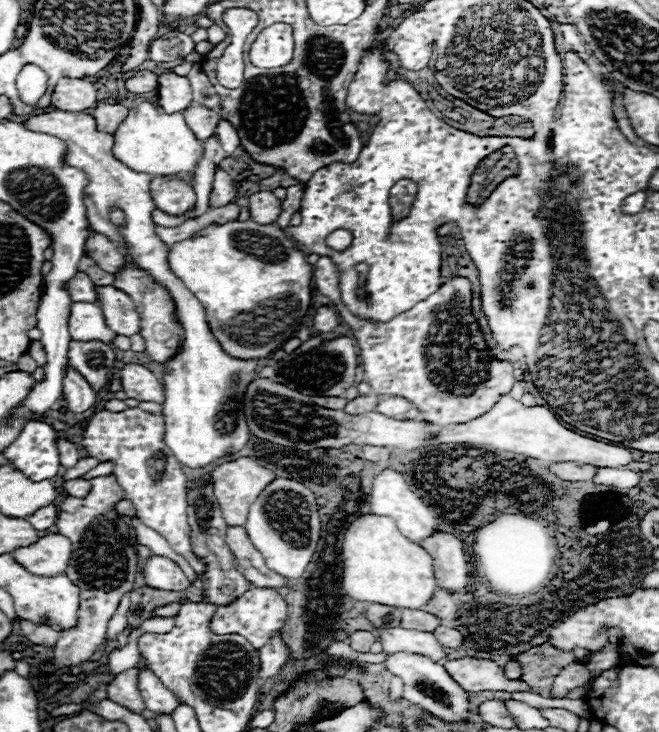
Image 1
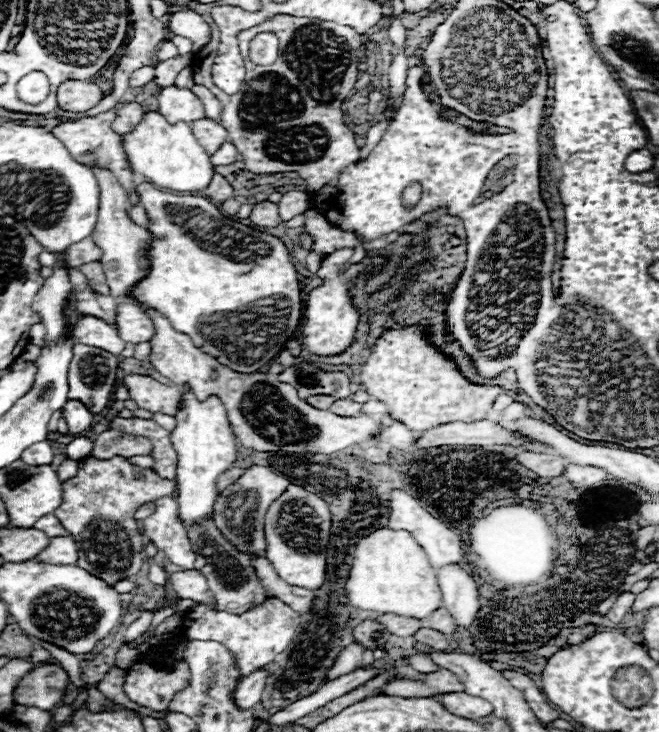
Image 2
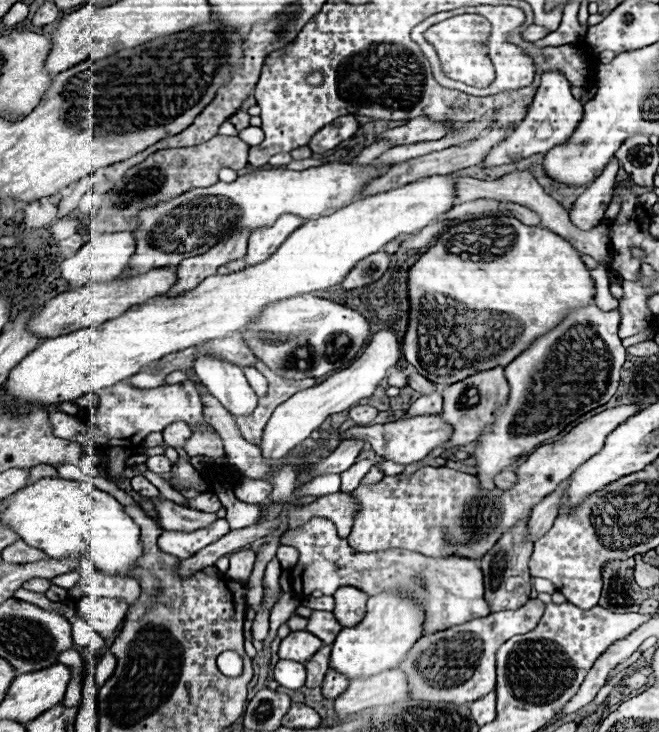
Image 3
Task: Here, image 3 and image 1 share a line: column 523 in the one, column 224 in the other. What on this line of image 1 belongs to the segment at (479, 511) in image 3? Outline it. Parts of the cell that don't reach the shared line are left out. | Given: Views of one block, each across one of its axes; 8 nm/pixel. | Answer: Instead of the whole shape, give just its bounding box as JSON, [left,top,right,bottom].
[214,458,278,526]

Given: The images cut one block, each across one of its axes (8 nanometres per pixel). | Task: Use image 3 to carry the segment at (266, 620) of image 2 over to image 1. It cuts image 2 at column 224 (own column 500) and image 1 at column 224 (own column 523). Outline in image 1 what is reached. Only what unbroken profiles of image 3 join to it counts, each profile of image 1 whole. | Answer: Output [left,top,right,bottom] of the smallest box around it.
[210,588,288,650]

